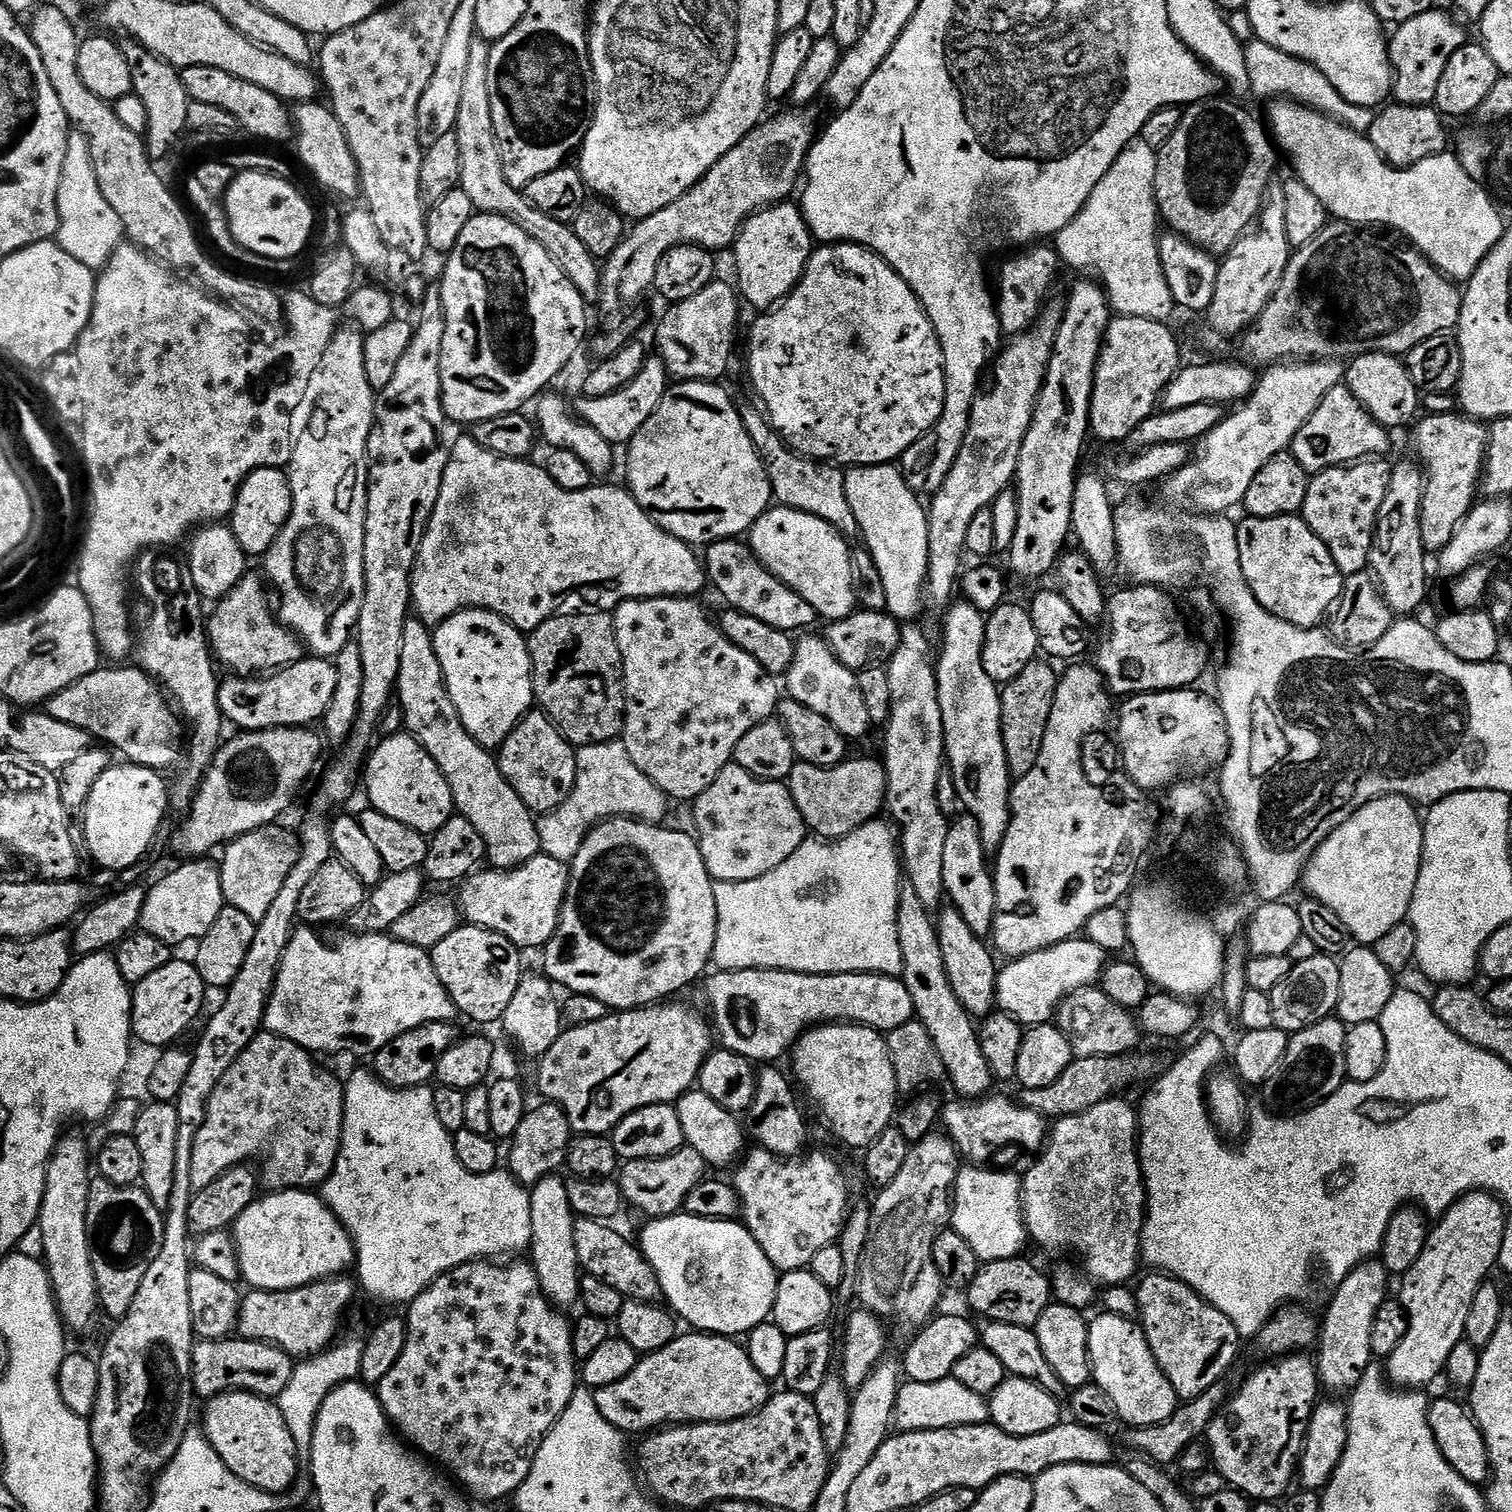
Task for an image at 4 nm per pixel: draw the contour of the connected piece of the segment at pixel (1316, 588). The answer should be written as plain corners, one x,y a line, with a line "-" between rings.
1299,515
1275,516
1274,518
1248,516
1241,524
1237,523
1235,529
1242,574
1254,598
1270,614
1294,626
1316,628
1319,620
1323,621
1333,611
1345,582
1345,577
1340,575
1338,566
1334,566
1334,558
1330,558
1330,550
1322,546
1322,538
1318,538
1318,534
1314,534
1314,530
1310,530
1308,523

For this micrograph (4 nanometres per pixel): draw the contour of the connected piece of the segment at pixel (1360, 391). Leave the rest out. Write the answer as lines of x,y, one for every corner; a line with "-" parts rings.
1367,352
1351,357
1344,369
1343,383
1383,428
1395,430
1406,427
1408,423
1411,425
1417,419
1416,411
1421,411
1422,393
1410,378
1407,363
1389,352

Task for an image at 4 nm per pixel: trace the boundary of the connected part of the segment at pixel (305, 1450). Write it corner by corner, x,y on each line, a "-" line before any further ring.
360,1338
343,1340
341,1339
335,1346
329,1348
327,1352
297,1363
293,1367
290,1382
286,1382
286,1390
282,1390
278,1398
280,1409
286,1418
286,1426
296,1443
297,1453
308,1454
312,1451
312,1435
318,1418
318,1410
322,1410
322,1402
326,1402
326,1398
339,1384
353,1383
359,1377
364,1340

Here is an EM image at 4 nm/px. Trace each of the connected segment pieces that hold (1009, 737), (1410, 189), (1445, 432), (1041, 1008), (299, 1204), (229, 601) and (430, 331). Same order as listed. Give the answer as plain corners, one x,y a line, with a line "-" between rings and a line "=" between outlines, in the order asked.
1037,658
1008,684
1003,685
1000,693
1002,706
1002,742
1006,748
1008,774
1019,778
1034,770
1034,762
1038,762
1038,754
1042,746
1042,738
1046,734
1046,726
1050,722
1050,710
1054,706
1054,694
1058,672
1047,659
=
1276,98
1271,101
1272,104
1268,108
1268,120
1266,119
1267,127
1270,129
1270,135
1274,141
1275,147
1281,153
1284,152
1292,159
1292,168
1295,179
1306,182
1306,186
1310,186
1310,190
1314,190
1314,195
1322,201
1322,206
1326,206
1329,217
1335,218
1337,221
1346,224
1355,224
1357,226
1376,226
1372,224
1385,224
1388,228
1397,228
1404,236
1409,236
1411,243
1414,245
1416,251
1421,252
1426,259
1429,260
1434,267
1436,267
1441,276
1453,282
1467,282
1471,280
1472,276
1478,270
1478,266
1486,258
1486,254
1490,254
1490,250
1494,250
1494,246
1502,238
1506,227
1506,221
1500,217
1500,212
1496,209
1494,201
1488,197
1486,189
1480,185
1481,181
1477,177
1466,174
1466,170
1460,165
1460,160
1451,151
1446,151
1440,156
1431,156
1422,162
1418,162
1409,168
1393,168
1391,164
1386,163
1378,154
1378,150
1374,150
1374,146
1368,140
1367,135
1362,132
1355,132
1344,123
1332,117
1325,115
1323,112
1316,111
1304,104
1297,103
1289,98
=
1463,414
1425,415
1423,419
1415,425
1416,452
1420,455
1419,463
1424,474
1420,526
1425,549
1435,554
1450,542
1450,538
1454,538
1458,522
1466,518
1473,506
1472,495
1477,495
1480,473
1485,471
1488,430
1481,421
=
1086,938
1063,940
1049,948
1031,952
1029,956
1018,956
1007,961
1004,969
997,971
994,976
994,1004
999,1011
1017,1020
1022,1026
1035,1026
1049,1023
1055,1017
1060,1002
1067,996
1074,995
1078,990
1099,985
1100,975
1110,963
1110,954
1102,950
=
286,1188
253,1200
235,1222
234,1239
243,1283
262,1292
289,1292
318,1280
343,1277
356,1258
350,1234
312,1190
=
245,572
242,582
238,582
232,593
213,607
216,608
213,612
211,609
206,620
213,657
221,669
229,668
227,671
237,676
255,677
290,666
306,656
304,641
291,628
285,628
274,615
273,601
272,604
268,601
265,577
256,572
=
429,287
424,293
423,299
419,301
420,317
415,317
410,346
406,346
406,354
402,354
402,362
398,362
398,370
394,370
394,378
390,378
390,386
386,386
376,398
376,416
372,419
372,433
368,439
368,513
366,514
366,526
364,527
364,597
362,598
362,610
358,614
358,622
354,633
354,642
358,646
358,651
362,654
362,696
360,698
360,709
356,718
356,725
352,727
352,734
348,737
348,743
343,745
340,757
329,766
324,772
324,777
320,780
320,789
316,792
312,804
320,812
328,812
331,808
336,808
339,804
344,804
356,792
356,784
362,780
362,765
370,752
370,745
373,743
372,735
376,732
376,727
380,724
380,719
384,716
384,711
388,708
388,703
393,703
396,691
396,679
398,678
398,666
402,666
402,630
410,618
412,608
412,570
416,567
416,555
420,549
420,543
424,537
424,532
428,529
428,519
432,517
434,506
438,502
438,490
442,490
442,474
446,474
448,465
449,445
444,445
444,440
440,437
440,431
446,425
444,415
444,404
440,400
442,390
442,378
440,377
440,359
442,358
442,338
446,338
446,310
442,306
439,287

